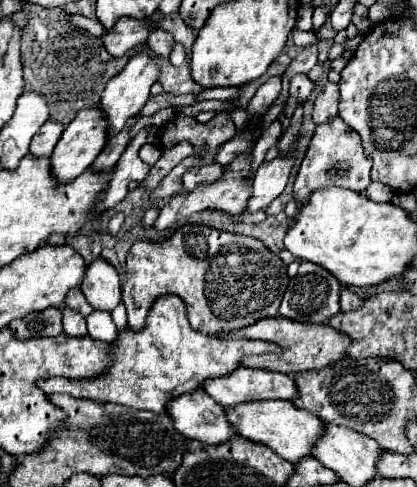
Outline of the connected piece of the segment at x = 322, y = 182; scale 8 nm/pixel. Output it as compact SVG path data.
M340 116L330 118L328 122L316 126L314 130L312 142L308 146L308 152L302 160L300 172L294 182L294 202L302 206L302 202L310 200L312 190L330 188L330 186L348 188L362 194L370 184L370 168L372 162L364 156L360 136L350 126L346 126Z

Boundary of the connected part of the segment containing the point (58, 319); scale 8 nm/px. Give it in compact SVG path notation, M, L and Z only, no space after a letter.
M48 308L42 312L28 314L10 322L8 326L18 340L30 340L38 336L58 336L62 334L62 310Z

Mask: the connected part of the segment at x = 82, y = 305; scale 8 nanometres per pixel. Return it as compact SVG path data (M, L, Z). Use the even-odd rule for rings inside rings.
M72 288L68 294L66 294L66 306L72 308L72 310L78 310L80 314L84 314L84 318L88 318L92 314L92 306L86 302L84 294L80 292L80 288Z

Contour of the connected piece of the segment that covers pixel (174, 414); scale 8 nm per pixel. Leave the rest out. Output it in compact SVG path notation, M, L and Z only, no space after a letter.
M204 390L174 398L168 414L180 434L204 444L222 444L238 434L226 418L226 408L214 402Z

